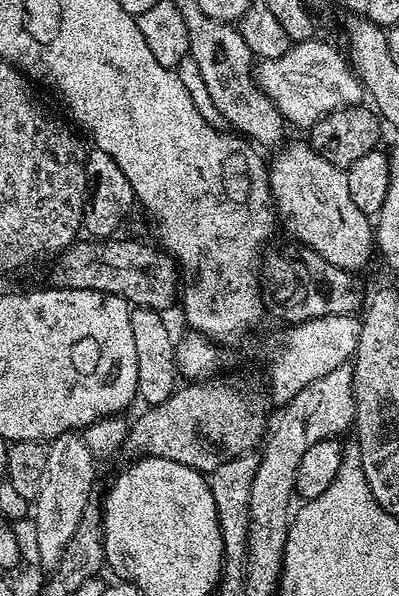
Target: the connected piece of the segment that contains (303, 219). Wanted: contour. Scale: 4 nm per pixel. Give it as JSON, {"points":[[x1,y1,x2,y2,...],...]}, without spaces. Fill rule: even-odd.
{"points":[[307,141,290,142,280,148,285,150,275,151,276,159,268,166,272,200,283,229,285,226,297,243,309,246,330,264,360,272,371,260,372,250,374,254,374,226,369,215,354,205,347,173,330,164]]}

